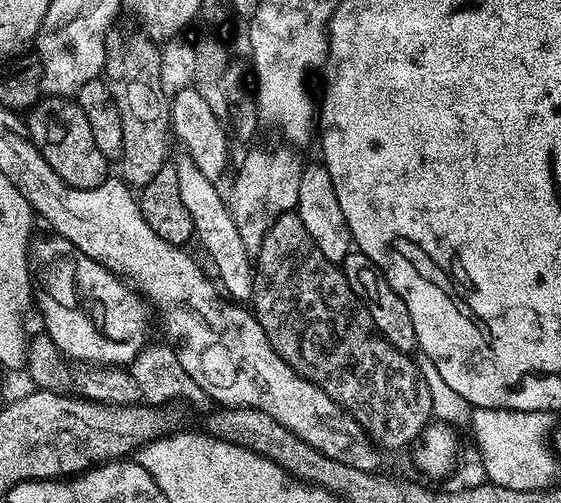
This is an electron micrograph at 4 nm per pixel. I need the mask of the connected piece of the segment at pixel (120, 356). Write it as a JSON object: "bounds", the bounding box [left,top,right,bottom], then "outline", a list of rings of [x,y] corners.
{"bounds":[31,236,151,367],"outline":[[[48,236],[42,241],[34,240],[31,245],[35,305],[41,308],[44,332],[70,362],[86,361],[89,367],[132,366],[151,341],[150,302],[128,280],[83,255],[67,239]]]}

